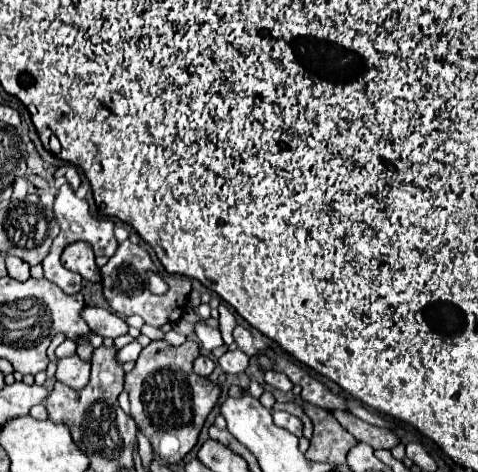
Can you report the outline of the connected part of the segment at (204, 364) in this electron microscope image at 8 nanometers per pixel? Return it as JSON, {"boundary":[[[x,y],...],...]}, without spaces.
{"boundary":[[[202,355],[202,357],[198,357],[198,359],[194,361],[194,371],[196,371],[198,375],[202,375],[202,377],[208,377],[208,375],[214,371],[214,361],[212,361],[210,357]]]}

